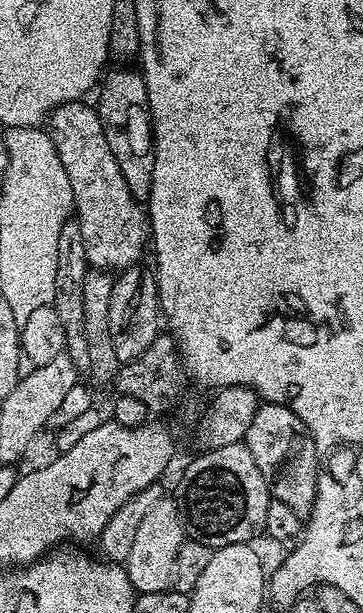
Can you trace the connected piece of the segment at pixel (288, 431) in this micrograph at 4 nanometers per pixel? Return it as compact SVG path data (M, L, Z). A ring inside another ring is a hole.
M261 403L242 442L254 457L254 466L262 470L271 499L286 502L290 510L294 510L302 518L307 517L312 511L312 503L316 500L318 457L314 438L302 418L298 418L294 410L281 404Z

